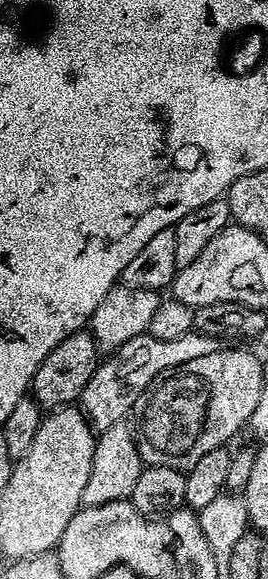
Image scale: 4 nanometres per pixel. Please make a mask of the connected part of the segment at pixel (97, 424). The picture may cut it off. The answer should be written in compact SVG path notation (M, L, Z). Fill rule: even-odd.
M148 332L135 336L135 340L127 340L118 350L112 351L109 358L98 365L96 372L87 380L87 388L83 388L79 399L79 409L89 420L94 431L100 432L115 424L125 422L132 415L135 400L149 387L151 380L168 370L174 371L187 360L199 360L199 356L207 356L219 349L218 339L214 335L190 332L179 336L179 340L159 340Z

